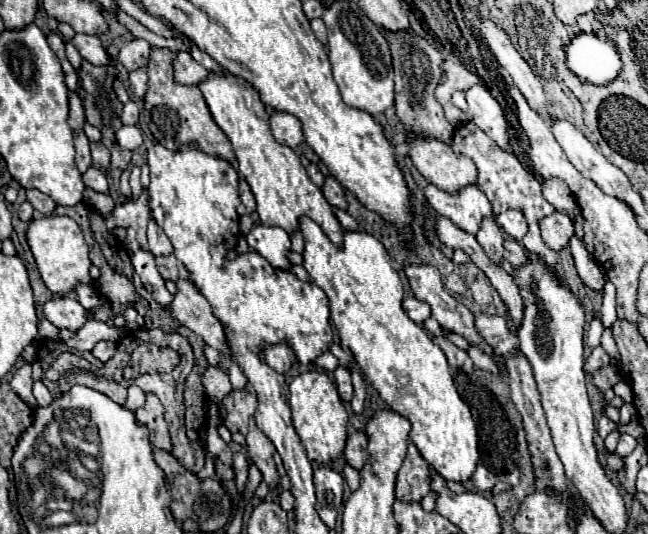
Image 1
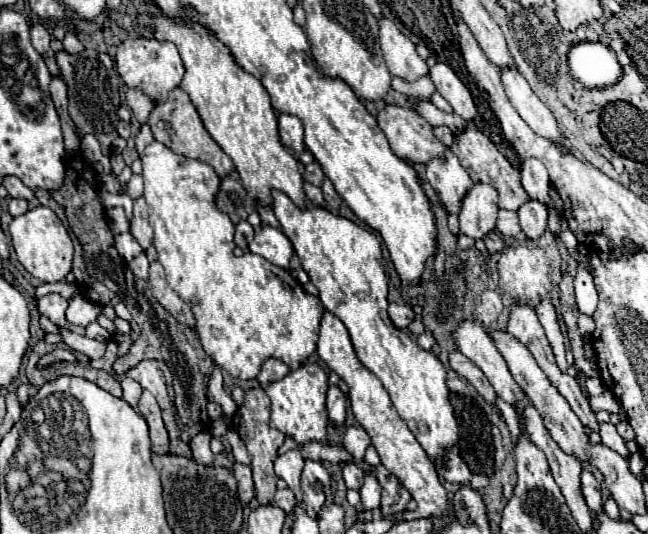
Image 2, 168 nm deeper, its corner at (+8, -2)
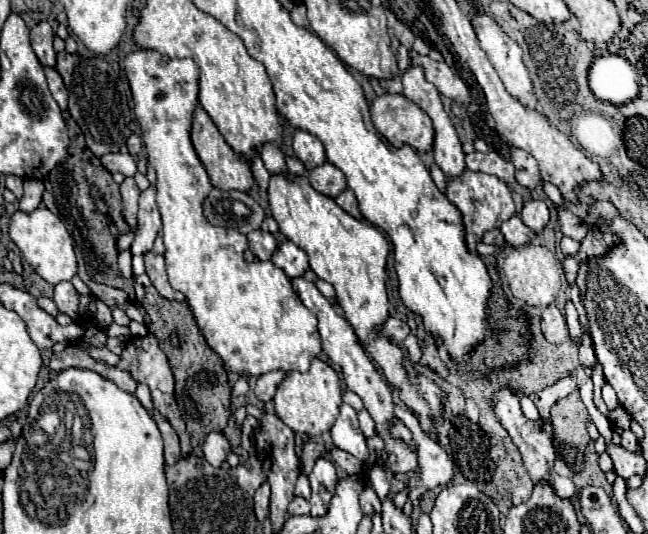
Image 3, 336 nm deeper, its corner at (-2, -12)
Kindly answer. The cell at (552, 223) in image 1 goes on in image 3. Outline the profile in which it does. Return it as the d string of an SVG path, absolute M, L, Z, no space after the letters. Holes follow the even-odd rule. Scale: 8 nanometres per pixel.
M526 200L524 208L520 212L520 218L530 230L540 232L548 224L550 212L548 212L546 202L542 202L542 200Z

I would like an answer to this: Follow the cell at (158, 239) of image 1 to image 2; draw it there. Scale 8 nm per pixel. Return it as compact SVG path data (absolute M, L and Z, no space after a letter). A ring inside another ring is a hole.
M142 198L134 200L134 218L130 222L130 234L136 238L142 250L148 250L152 246L154 232L152 232L152 226L148 224L148 206Z

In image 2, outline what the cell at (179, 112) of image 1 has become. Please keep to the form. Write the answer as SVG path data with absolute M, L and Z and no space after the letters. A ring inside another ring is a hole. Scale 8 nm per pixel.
M174 88L170 94L168 94L168 100L166 102L158 102L150 116L148 116L148 126L154 134L154 140L162 142L164 146L168 146L172 152L176 154L182 154L186 158L196 158L196 160L202 160L202 162L208 162L216 174L220 178L228 176L228 172L234 168L234 162L232 158L212 140L212 136L208 134L208 130L204 128L192 100L188 98L188 94L180 88Z

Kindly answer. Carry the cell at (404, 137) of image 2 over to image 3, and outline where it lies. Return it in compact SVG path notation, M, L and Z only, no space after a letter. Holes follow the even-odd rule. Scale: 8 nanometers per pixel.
M382 94L376 96L370 104L370 116L372 122L376 126L376 130L392 144L392 146L402 146L402 144L410 144L414 150L418 152L426 152L432 148L434 144L434 128L432 128L432 120L426 116L426 112L422 108L418 108L414 102L410 102L404 94Z

